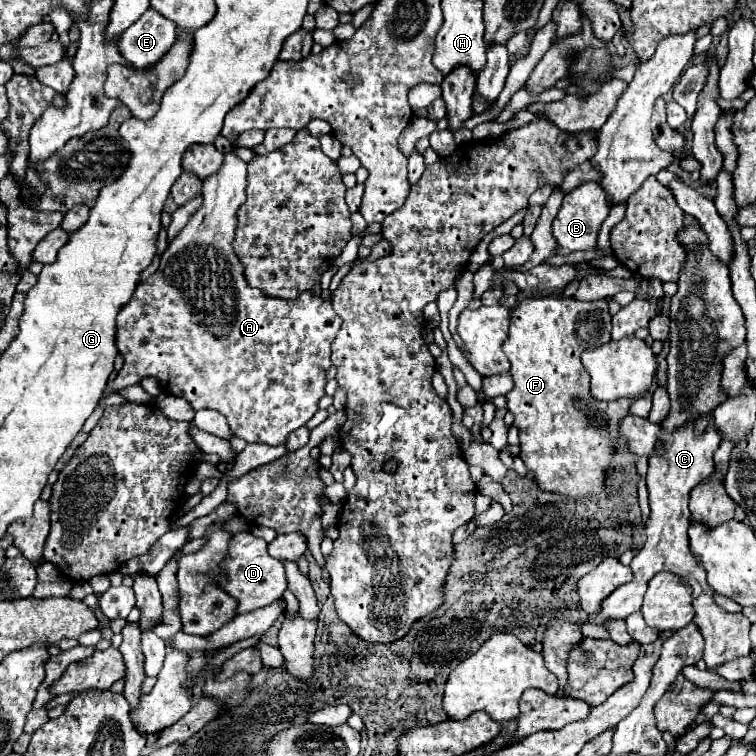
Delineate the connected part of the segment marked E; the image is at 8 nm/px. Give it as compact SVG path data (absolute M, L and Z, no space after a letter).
M148 9L120 37L120 53L138 69L154 67L174 45L176 27L160 13Z

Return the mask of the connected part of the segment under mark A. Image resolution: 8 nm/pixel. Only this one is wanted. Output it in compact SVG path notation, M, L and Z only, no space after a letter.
M228 151L224 155L222 167L216 173L212 173L208 179L204 179L202 199L204 199L202 207L190 217L186 227L178 233L178 237L162 253L158 271L136 287L132 299L118 313L116 347L118 347L118 353L124 357L124 367L118 371L116 379L108 381L104 396L116 393L122 387L140 383L144 377L150 375L150 377L156 377L160 381L164 391L188 399L190 405L194 407L194 411L198 411L198 409L216 409L216 411L220 411L228 419L228 425L230 425L230 429L236 437L242 437L248 443L258 443L260 441L260 443L268 443L268 445L282 445L290 431L296 431L298 427L302 427L318 411L318 401L324 395L326 371L330 369L330 345L336 339L336 333L340 329L340 317L334 313L330 301L324 301L322 297L316 297L310 291L308 293L304 291L296 299L286 301L286 299L266 297L266 295L262 295L262 291L256 291L256 289L248 287L248 283L244 279L244 267L240 265L240 261L236 259L236 253L232 251L232 239L234 239L234 229L236 229L236 211L246 199L246 163L234 151Z

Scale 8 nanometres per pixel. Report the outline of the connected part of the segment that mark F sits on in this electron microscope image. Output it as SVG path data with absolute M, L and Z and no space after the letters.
M562 293L540 297L530 295L522 299L510 315L510 329L506 341L502 343L502 349L512 363L510 373L514 387L506 395L506 401L508 411L514 415L514 425L520 429L520 457L544 491L556 491L568 497L580 497L588 493L594 495L602 491L604 475L610 467L610 453L620 441L616 435L616 421L628 413L634 399L622 397L612 403L592 399L590 379L580 355L584 349L594 349L608 343L610 331L612 315L608 311L606 299L584 303L574 297L564 297Z

